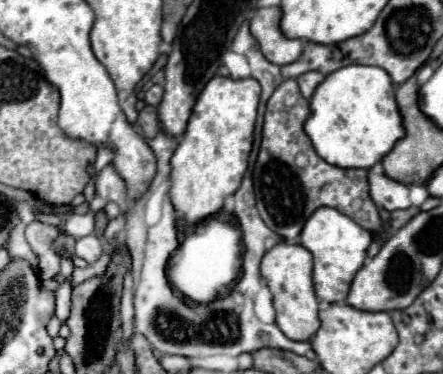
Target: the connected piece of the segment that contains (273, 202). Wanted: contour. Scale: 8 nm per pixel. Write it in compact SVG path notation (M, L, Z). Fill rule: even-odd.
M286 79L276 87L266 105L260 155L254 167L254 191L256 207L262 221L284 239L298 239L304 223L318 207L334 207L340 213L354 219L360 227L374 235L368 247L368 257L374 257L382 243L390 237L390 229L384 229L368 189L366 169L342 169L326 163L318 157L312 141L304 133L304 123L310 115L310 103L302 97L296 79Z

